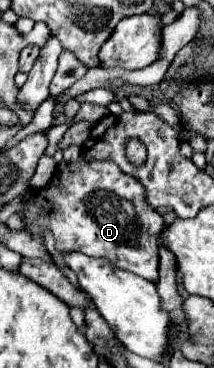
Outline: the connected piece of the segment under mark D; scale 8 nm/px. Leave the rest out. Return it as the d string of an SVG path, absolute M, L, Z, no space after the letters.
M63 159L45 187L27 191L23 205L21 219L25 231L41 239L45 237L43 231L49 231L57 251L107 257L117 267L129 269L147 281L159 279L157 235L165 227L163 217L145 201L145 187L141 181L121 173L111 161L89 161L89 165L85 165L83 161L67 163Z

